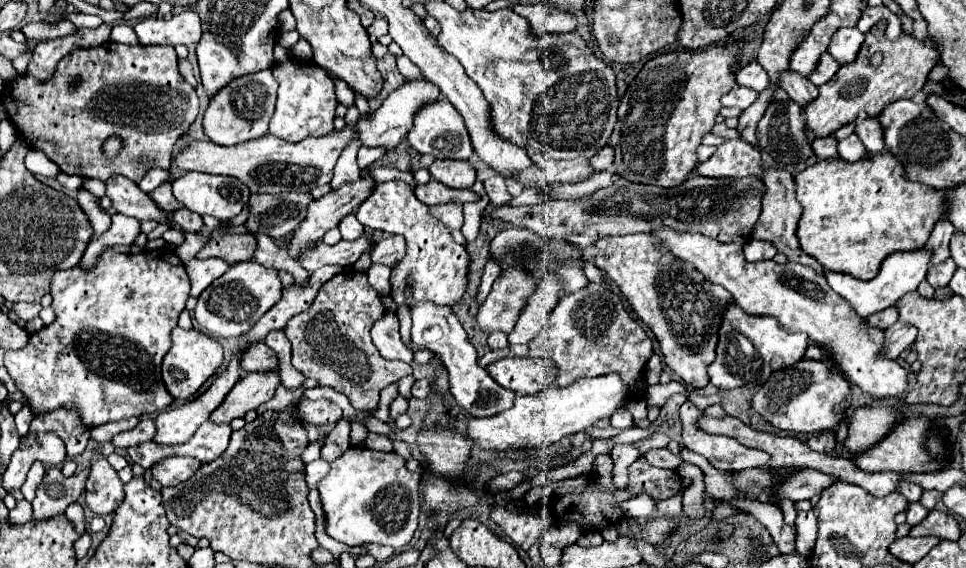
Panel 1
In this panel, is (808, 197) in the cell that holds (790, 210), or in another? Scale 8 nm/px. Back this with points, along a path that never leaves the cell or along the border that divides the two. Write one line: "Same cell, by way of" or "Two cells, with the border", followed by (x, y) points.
Two cells, with the border (794, 175), (795, 197), (803, 208), (801, 218), (796, 226), (796, 236), (799, 240), (800, 248), (808, 256), (815, 258), (824, 267), (825, 271)

